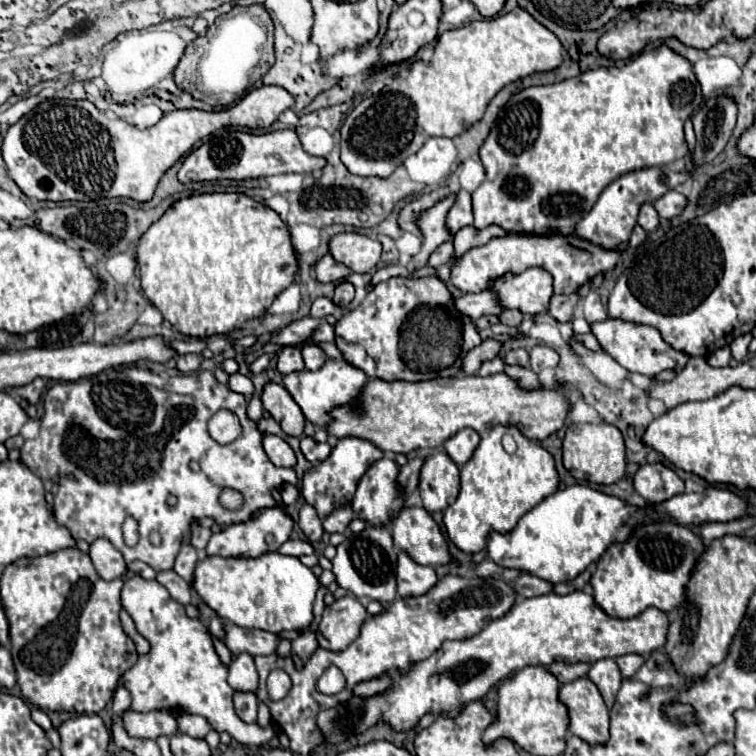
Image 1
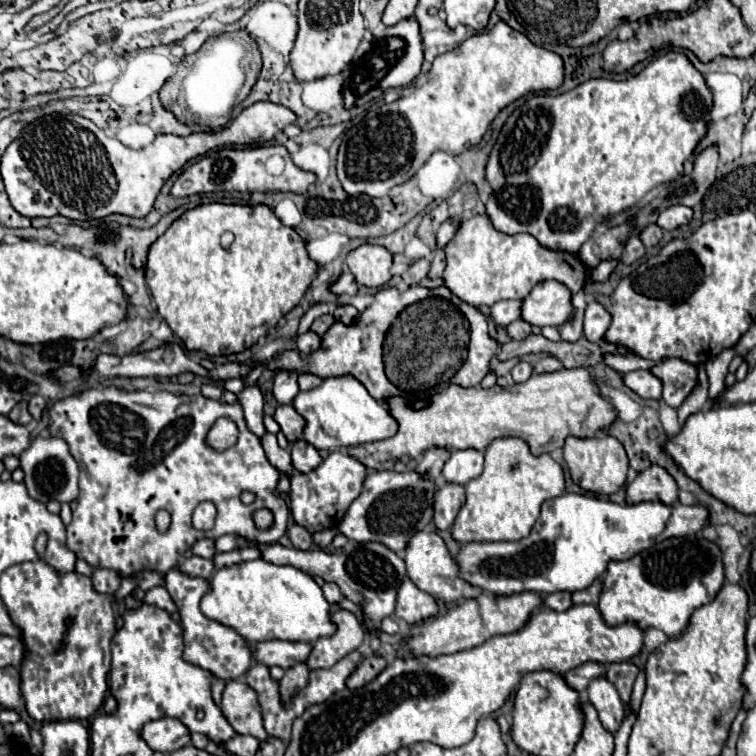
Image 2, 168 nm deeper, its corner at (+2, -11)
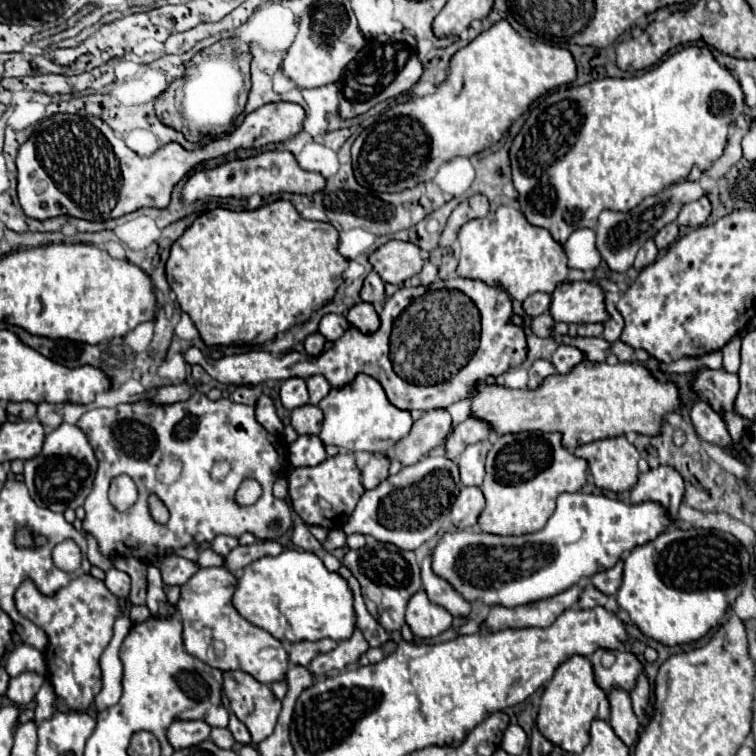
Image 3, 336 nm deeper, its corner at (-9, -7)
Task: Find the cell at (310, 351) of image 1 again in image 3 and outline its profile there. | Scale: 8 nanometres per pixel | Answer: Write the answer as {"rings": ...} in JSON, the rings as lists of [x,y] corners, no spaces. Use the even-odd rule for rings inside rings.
{"rings":[[[320,374],[310,376],[306,380],[306,384],[308,384],[308,392],[310,392],[310,404],[318,404],[328,394],[328,390],[330,390],[328,380],[324,376],[320,376]]]}

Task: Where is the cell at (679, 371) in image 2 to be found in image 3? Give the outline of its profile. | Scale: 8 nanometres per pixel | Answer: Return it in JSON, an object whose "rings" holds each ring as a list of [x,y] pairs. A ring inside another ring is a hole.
{"rings":[[[700,368],[692,376],[692,390],[702,400],[712,404],[716,412],[732,410],[738,388],[740,388],[738,374],[728,374],[726,370]]]}

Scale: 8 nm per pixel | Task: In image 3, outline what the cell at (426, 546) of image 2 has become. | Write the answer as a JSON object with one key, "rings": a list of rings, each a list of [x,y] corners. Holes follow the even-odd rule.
{"rings":[[[428,554],[422,562],[422,582],[424,582],[424,590],[428,594],[428,598],[434,604],[444,606],[452,616],[468,616],[472,604],[468,600],[464,600],[464,596],[460,596],[460,592],[456,592],[456,588],[452,588],[452,584],[448,584],[448,580],[440,580],[440,576],[436,576],[432,572],[432,556]]]}

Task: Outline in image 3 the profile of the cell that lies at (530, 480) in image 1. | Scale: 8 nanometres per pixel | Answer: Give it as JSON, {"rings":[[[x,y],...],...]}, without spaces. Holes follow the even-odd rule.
{"rings":[[[520,432],[506,434],[494,440],[492,450],[486,460],[486,478],[482,484],[482,492],[486,498],[486,506],[478,516],[478,528],[482,532],[510,536],[510,534],[530,534],[544,528],[548,518],[554,512],[556,496],[562,492],[578,492],[586,484],[586,460],[574,456],[560,444],[560,434],[542,434],[542,432]]]}

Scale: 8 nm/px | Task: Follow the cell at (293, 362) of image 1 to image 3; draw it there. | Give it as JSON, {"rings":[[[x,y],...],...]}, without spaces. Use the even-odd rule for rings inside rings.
{"rings":[[[296,376],[284,380],[282,388],[280,388],[280,400],[282,400],[286,410],[294,410],[298,406],[308,404],[306,380],[304,378],[296,378]]]}

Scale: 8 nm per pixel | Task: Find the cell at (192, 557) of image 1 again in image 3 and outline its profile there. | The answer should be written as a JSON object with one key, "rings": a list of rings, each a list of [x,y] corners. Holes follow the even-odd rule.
{"rings":[[[200,568],[188,584],[180,586],[178,612],[184,624],[184,648],[204,664],[222,672],[242,670],[258,682],[270,684],[286,676],[288,654],[280,640],[266,630],[246,622],[232,606],[236,578],[224,568]]]}

